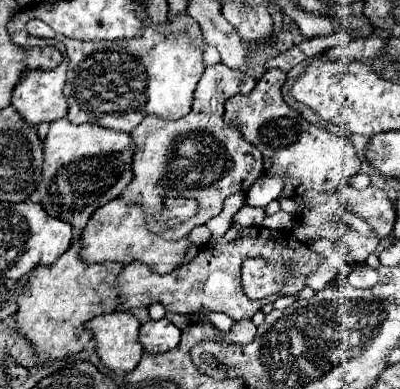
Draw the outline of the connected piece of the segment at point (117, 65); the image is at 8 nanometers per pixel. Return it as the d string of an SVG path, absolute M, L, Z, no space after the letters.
M147 25L141 35L117 41L73 41L65 39L69 67L63 95L69 103L71 123L93 123L129 133L147 115L181 119L191 111L193 91L201 79L203 51L183 33L171 35Z

